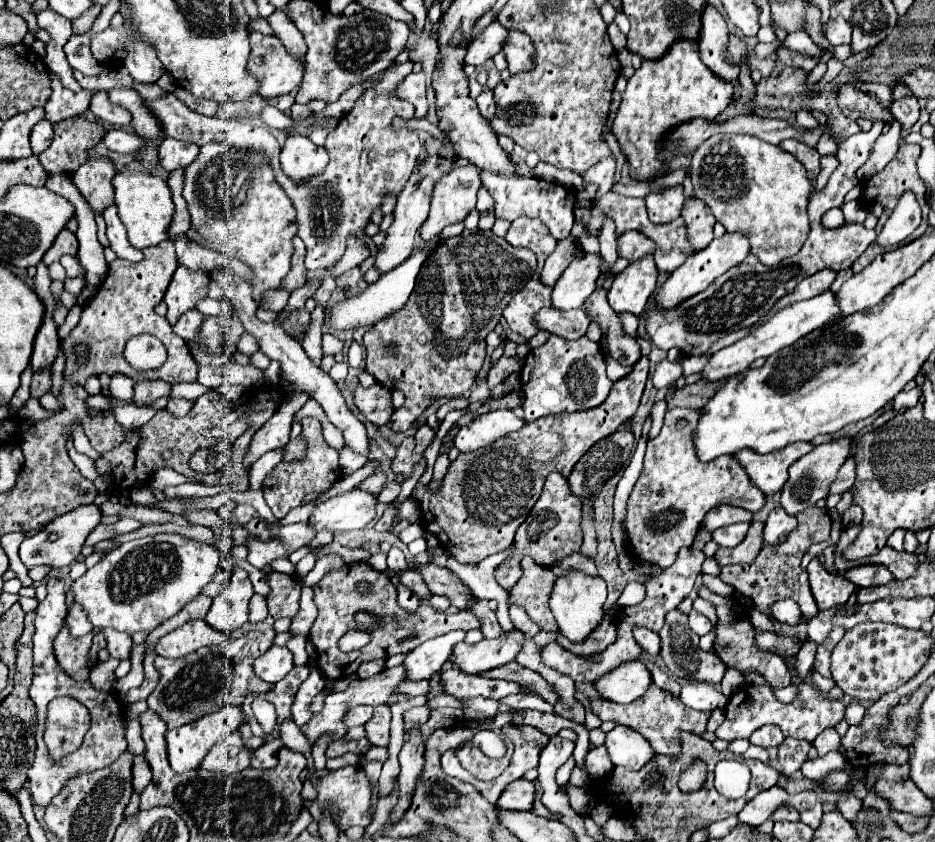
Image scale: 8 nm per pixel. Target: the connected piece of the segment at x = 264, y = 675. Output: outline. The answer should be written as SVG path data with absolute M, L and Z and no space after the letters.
M271 646L263 656L259 656L253 662L253 672L269 684L283 680L291 672L291 668L293 668L293 654L285 646Z

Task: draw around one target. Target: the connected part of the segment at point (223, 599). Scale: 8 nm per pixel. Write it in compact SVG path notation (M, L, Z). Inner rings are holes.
M235 568L231 582L213 600L211 610L203 618L211 628L231 634L247 622L249 600L253 596L253 586L245 570Z

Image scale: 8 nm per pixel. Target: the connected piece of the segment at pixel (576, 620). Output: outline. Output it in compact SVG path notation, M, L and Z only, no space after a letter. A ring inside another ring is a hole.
M567 572L567 576L557 578L551 594L551 612L557 620L559 632L571 642L583 642L603 620L603 604L607 600L607 584L599 576L585 576L583 572Z

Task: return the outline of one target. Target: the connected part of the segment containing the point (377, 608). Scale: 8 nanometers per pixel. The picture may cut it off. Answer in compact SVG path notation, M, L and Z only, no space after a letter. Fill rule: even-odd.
M359 562L359 564L351 564L351 566L343 564L339 568L331 568L321 578L321 582L313 586L313 592L315 592L319 616L311 626L309 640L315 644L315 650L319 656L319 670L327 680L341 680L341 678L351 676L355 672L353 666L359 666L361 662L381 660L381 658L387 660L393 654L407 654L407 652L415 650L419 644L423 644L425 640L447 634L451 630L473 630L473 628L481 626L481 620L477 620L477 616L473 616L473 612L457 612L451 616L451 614L433 610L430 604L422 603L414 614L409 614L397 604L397 590L391 584L389 574L375 570L367 562ZM359 582L369 582L371 590L357 592ZM357 612L369 612L369 614L377 616L379 624L371 632L373 634L371 644L367 644L363 650L343 654L337 648L337 642L345 632L359 626L355 622Z

